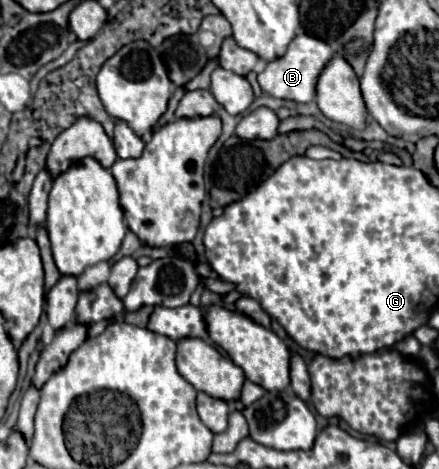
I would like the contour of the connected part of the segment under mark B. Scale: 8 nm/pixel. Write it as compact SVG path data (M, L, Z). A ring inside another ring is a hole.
M298 34L292 40L292 44L288 44L288 50L280 60L272 60L266 64L266 68L258 74L258 84L272 98L286 98L286 100L294 100L294 102L312 102L316 78L330 58L332 58L332 50L326 42L312 38L308 34Z

